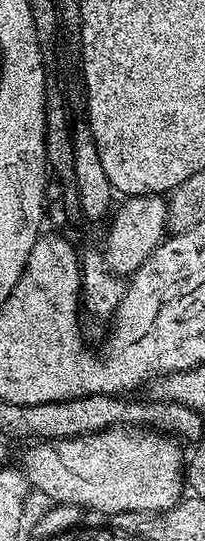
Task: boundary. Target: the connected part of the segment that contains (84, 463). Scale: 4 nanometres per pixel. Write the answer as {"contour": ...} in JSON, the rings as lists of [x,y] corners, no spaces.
{"contour":[[[118,426],[105,428],[100,432],[91,432],[85,435],[71,437],[69,439],[46,439],[44,442],[34,443],[34,448],[26,450],[25,457],[19,461],[19,464],[25,473],[26,481],[28,481],[32,487],[34,484],[43,495],[50,496],[50,501],[59,504],[76,504],[77,507],[82,510],[88,510],[88,508],[90,508],[93,512],[109,512],[108,514],[116,514],[119,512],[160,512],[167,508],[174,508],[174,506],[180,504],[183,499],[183,493],[181,493],[181,484],[183,488],[183,456],[181,460],[181,448],[176,443],[181,445],[172,435],[162,434],[157,430],[146,430],[141,426]]]}

